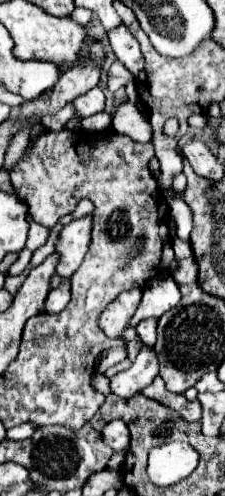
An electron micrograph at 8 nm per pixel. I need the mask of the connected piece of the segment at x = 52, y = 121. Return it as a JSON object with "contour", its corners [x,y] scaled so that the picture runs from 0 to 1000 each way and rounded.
{"contour":[[[289,212],[280,220],[244,224],[236,232],[200,232],[200,236],[182,240],[182,248],[191,248],[191,256],[200,256],[200,260],[271,264],[271,260],[298,252],[298,244],[307,244],[307,240],[324,240],[324,216],[316,216],[316,212]]]}

